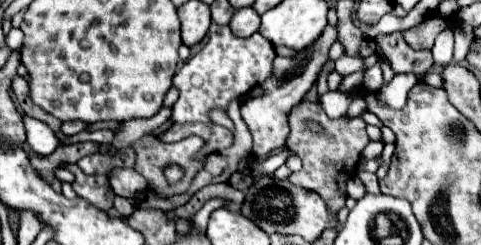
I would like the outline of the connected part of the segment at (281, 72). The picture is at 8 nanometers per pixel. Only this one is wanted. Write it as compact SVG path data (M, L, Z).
M326 25L326 29L322 31L322 35L306 49L298 51L294 57L276 57L274 59L274 71L272 77L266 79L260 87L262 87L262 95L256 97L248 97L242 107L242 119L248 125L252 137L254 137L254 159L264 159L268 157L272 151L282 149L286 145L286 139L290 135L290 127L288 127L288 115L292 111L294 105L298 105L304 95L310 91L310 87L314 85L314 81L318 79L318 73L322 71L324 63L328 61L328 51L332 47L332 43L336 41L338 31L334 25Z

